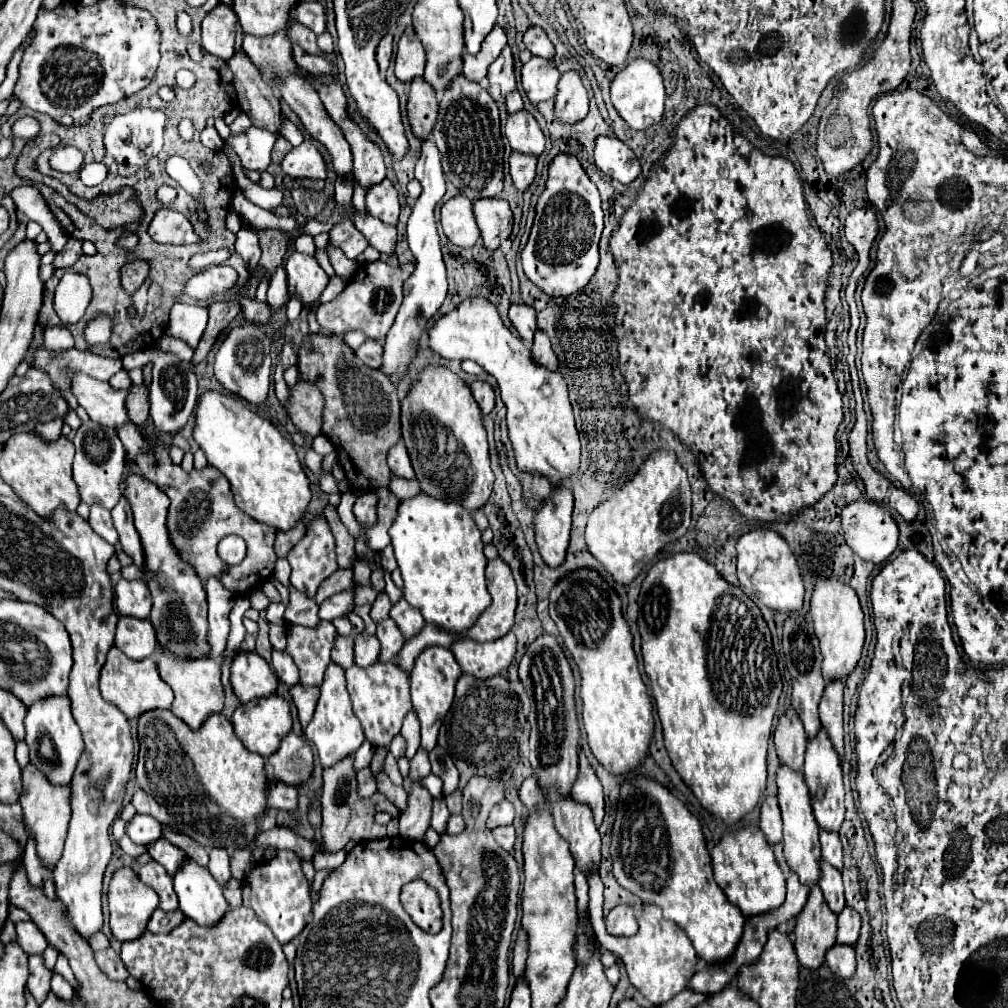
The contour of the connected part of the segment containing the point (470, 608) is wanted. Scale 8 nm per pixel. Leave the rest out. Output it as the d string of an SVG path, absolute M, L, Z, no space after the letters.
M418 494L410 500L400 502L398 516L390 528L390 536L398 568L404 578L406 602L412 604L412 608L418 608L428 624L434 624L438 630L454 634L458 640L466 638L466 632L478 620L482 610L486 610L490 604L490 594L486 590L486 578L484 578L484 568L486 568L486 556L482 552L484 544L470 512L466 512L458 504L446 504L444 500Z

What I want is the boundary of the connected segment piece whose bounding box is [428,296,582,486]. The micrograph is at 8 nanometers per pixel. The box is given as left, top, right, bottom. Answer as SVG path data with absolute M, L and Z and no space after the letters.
M482 296L466 298L450 314L442 316L428 336L430 348L442 358L456 362L474 360L496 378L502 402L508 408L506 424L518 470L548 478L552 486L568 484L568 478L578 474L582 444L574 424L566 380L530 358L530 350L504 326L490 300Z

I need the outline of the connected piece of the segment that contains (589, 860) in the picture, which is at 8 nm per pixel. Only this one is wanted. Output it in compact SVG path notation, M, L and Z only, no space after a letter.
M550 792L550 810L554 816L554 826L558 834L570 844L576 868L588 878L600 868L600 834L592 820L588 806L576 804L572 798L562 798Z

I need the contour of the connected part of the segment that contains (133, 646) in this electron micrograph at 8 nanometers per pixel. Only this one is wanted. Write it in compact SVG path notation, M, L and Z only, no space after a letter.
M120 616L116 628L116 644L128 658L142 660L154 652L158 640L154 636L154 626L150 624L150 620Z

